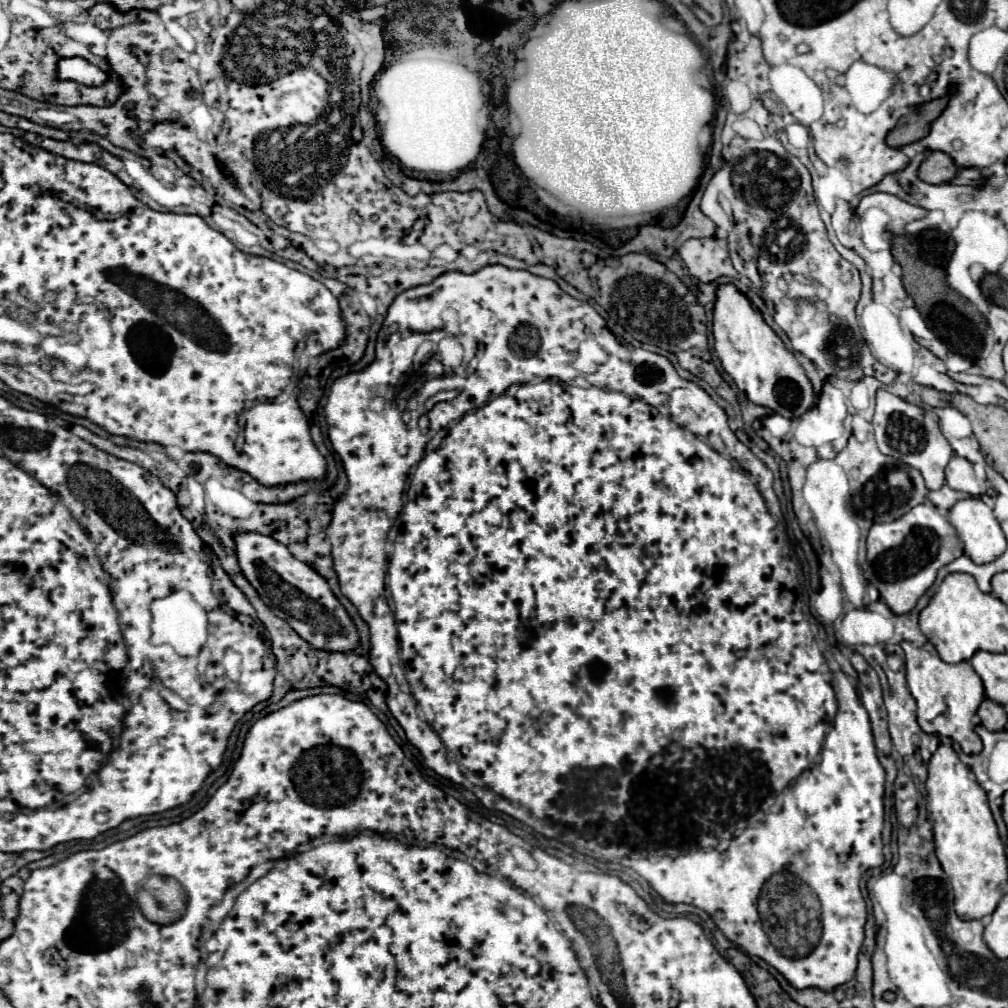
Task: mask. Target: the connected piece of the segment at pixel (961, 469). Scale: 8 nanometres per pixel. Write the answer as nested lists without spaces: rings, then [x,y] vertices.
[[[954,456],[946,466],[946,484],[954,490],[966,492],[970,496],[982,496],[988,490],[988,482],[974,474],[972,464],[966,458]]]

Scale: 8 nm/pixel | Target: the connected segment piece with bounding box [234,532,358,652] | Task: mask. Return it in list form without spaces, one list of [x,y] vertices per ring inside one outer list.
[[[260,532],[234,534],[234,544],[238,566],[246,580],[256,588],[264,604],[286,620],[310,646],[328,652],[350,652],[356,648],[358,630],[332,594],[328,582],[312,566],[296,560],[284,544]]]

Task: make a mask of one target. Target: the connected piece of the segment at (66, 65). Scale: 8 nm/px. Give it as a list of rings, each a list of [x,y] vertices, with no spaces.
[[[64,58],[58,62],[60,80],[74,80],[86,86],[100,86],[108,78],[98,66],[90,64],[84,58]]]

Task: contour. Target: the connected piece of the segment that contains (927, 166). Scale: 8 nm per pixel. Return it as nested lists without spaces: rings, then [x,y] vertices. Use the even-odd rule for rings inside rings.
[[[930,152],[920,168],[918,168],[918,178],[928,182],[928,184],[942,184],[942,182],[948,182],[956,176],[960,168],[952,162],[952,158],[944,152]]]

